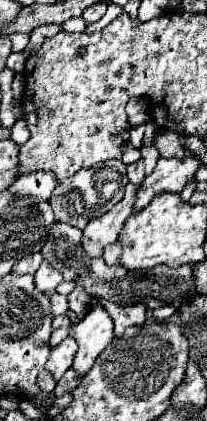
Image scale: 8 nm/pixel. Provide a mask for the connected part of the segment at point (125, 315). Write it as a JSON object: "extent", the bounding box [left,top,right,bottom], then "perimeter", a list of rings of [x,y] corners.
{"extent":[100,298,145,335],"perimeter":[[[104,298],[100,299],[101,305],[109,311],[109,315],[113,317],[115,321],[115,335],[123,335],[123,331],[131,325],[141,325],[145,323],[145,305],[137,303],[137,305],[127,305],[127,307],[121,307],[117,303],[111,303],[111,301]]]}

